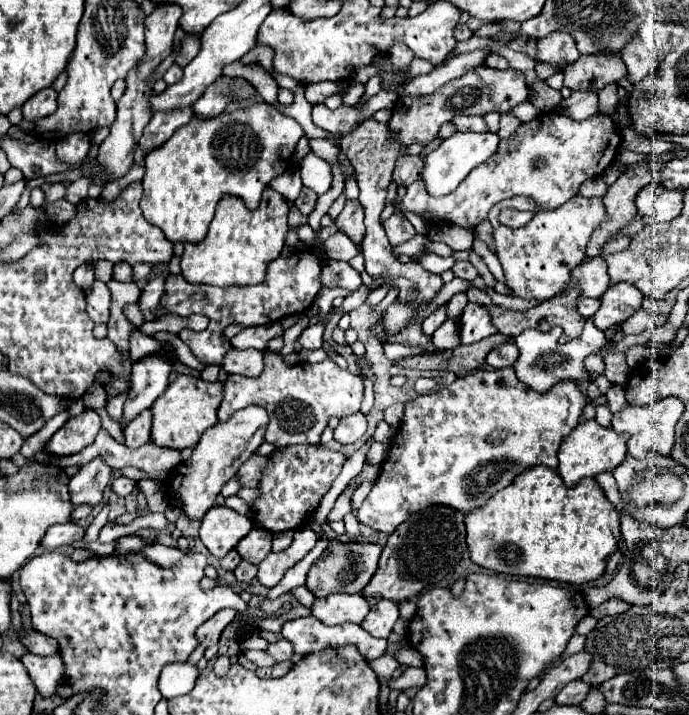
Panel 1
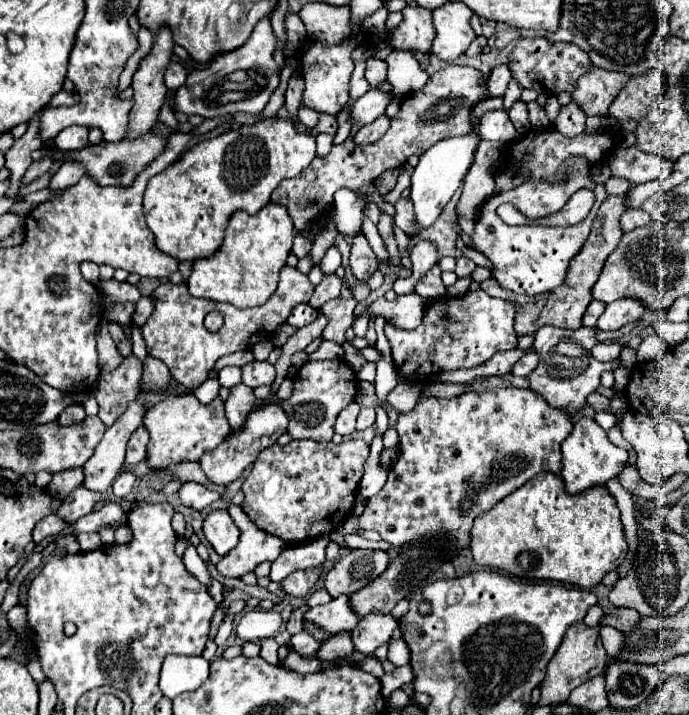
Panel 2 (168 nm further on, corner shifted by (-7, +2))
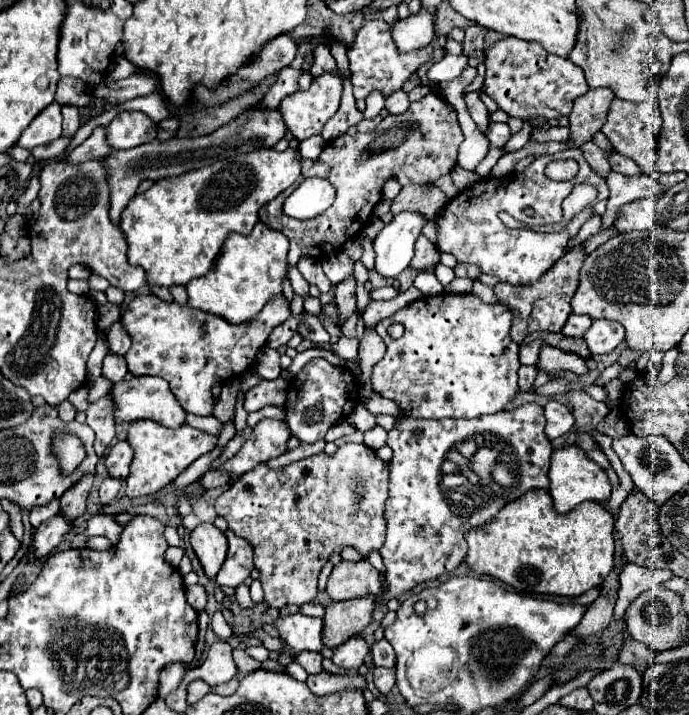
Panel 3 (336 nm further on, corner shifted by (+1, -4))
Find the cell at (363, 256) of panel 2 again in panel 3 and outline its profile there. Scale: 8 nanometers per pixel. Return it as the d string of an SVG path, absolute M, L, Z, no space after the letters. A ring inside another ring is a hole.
M353 275L347 277L347 279L343 279L341 283L335 285L337 307L339 307L339 315L341 315L343 321L357 309L357 307L355 307L355 303L357 303L355 291L357 291L357 279L355 279Z

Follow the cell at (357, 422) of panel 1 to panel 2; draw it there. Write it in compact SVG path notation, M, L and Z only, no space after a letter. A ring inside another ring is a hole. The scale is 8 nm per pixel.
M361 407L361 413L357 417L357 429L367 429L375 423L375 409L373 407Z

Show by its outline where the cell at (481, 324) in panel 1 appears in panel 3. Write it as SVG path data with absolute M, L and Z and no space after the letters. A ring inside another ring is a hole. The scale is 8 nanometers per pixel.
M435 295L421 297L391 317L377 323L377 333L387 345L385 357L373 367L373 389L387 399L393 399L403 409L405 417L445 419L445 417L481 417L487 413L503 411L505 405L519 391L517 369L519 345L509 337L511 311L501 303L485 303L475 295ZM393 323L403 323L405 333L399 339L389 335Z

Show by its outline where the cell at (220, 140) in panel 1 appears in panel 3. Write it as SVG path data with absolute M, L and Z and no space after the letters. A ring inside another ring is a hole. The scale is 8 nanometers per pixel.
M259 147L249 153L239 153L235 157L223 159L209 169L193 169L183 175L165 177L153 183L151 189L135 195L121 215L121 229L129 241L129 263L139 265L147 271L149 285L187 285L187 281L201 277L211 269L225 237L231 231L237 231L241 235L251 233L253 225L257 223L259 209L275 199L281 191L291 187L299 177L301 155L297 149L287 147L279 153L273 147Z

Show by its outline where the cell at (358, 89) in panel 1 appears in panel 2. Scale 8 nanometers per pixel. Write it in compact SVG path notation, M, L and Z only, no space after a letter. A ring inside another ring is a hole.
M375 57L367 59L367 67L365 67L365 79L369 81L369 85L371 85L371 87L375 87L377 83L385 81L385 77L387 77L387 65L385 65L385 61L375 59Z

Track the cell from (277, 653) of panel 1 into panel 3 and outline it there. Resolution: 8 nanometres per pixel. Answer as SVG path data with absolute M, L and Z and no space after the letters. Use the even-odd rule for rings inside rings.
M301 651L297 655L297 661L301 663L301 667L307 671L307 673L321 673L321 653L317 651Z

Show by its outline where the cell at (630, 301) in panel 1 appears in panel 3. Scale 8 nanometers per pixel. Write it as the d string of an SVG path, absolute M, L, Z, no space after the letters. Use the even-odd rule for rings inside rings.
M593 319L593 325L583 335L583 339L593 355L611 353L625 339L625 329L621 323L611 319Z

